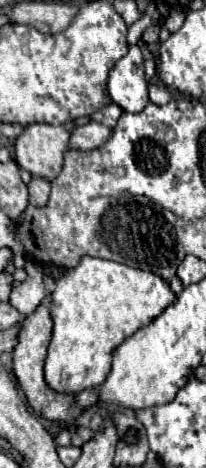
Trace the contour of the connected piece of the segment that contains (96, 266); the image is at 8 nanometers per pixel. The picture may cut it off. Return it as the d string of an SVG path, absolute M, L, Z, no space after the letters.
M84 256L76 268L68 270L56 282L52 292L50 314L54 320L54 334L44 368L48 386L64 394L78 394L86 388L100 386L110 374L112 352L174 302L176 296L170 284L158 274Z

